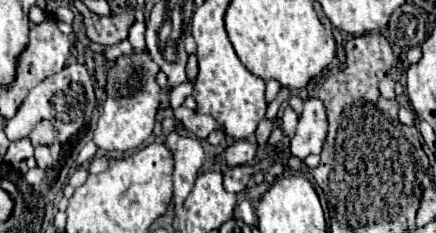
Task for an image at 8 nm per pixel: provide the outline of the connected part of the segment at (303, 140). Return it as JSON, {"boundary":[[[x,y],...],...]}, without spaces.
{"boundary":[[[308,99],[294,137],[290,139],[290,151],[296,157],[308,157],[310,153],[320,153],[328,133],[326,107],[320,99]]]}

